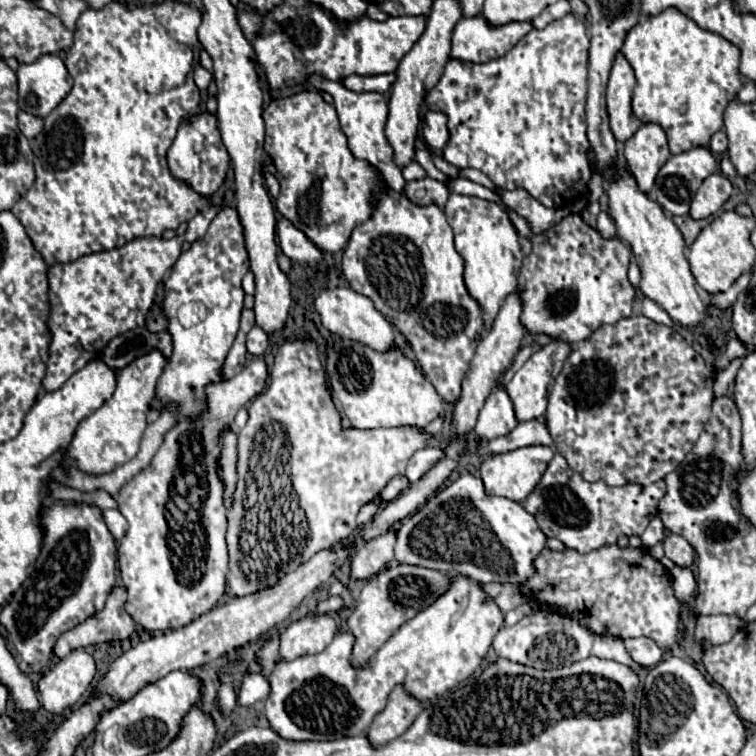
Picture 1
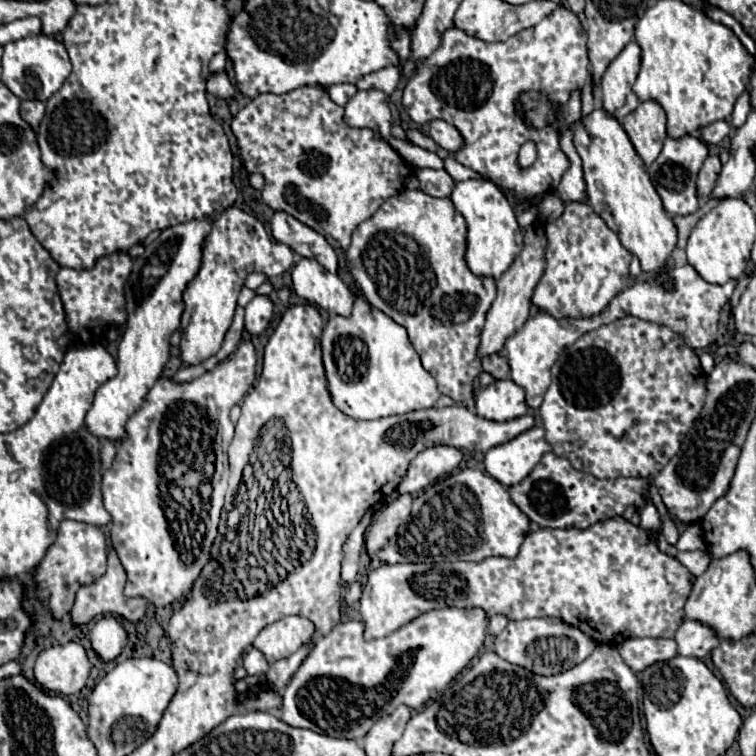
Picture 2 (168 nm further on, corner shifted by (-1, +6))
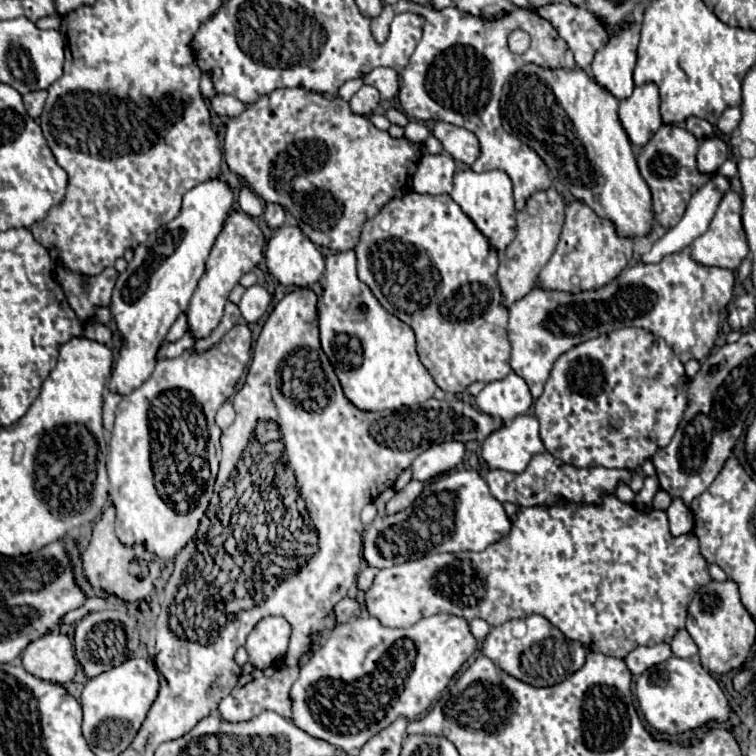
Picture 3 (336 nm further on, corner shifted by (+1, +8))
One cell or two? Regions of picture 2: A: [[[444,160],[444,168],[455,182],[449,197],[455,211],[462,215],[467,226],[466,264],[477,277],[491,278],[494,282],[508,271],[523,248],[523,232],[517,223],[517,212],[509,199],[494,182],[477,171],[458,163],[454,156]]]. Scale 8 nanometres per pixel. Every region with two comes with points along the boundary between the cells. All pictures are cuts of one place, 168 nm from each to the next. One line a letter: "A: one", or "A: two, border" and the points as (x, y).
A: two, border (487, 179), (467, 178), (455, 182)

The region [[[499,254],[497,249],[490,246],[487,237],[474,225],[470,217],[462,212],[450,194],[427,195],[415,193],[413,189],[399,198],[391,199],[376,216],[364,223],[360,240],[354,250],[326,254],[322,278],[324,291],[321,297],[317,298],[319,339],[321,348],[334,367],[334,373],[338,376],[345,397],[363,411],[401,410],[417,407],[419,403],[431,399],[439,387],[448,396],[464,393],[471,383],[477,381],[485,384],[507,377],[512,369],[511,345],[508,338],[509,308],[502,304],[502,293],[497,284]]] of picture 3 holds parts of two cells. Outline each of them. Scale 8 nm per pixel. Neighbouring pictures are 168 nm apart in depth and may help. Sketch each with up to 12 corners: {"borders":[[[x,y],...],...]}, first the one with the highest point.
{"borders":[[[450,197],[364,223],[360,281],[448,396],[507,377],[500,253]],[[325,255],[321,348],[363,411],[431,399],[415,333]]]}

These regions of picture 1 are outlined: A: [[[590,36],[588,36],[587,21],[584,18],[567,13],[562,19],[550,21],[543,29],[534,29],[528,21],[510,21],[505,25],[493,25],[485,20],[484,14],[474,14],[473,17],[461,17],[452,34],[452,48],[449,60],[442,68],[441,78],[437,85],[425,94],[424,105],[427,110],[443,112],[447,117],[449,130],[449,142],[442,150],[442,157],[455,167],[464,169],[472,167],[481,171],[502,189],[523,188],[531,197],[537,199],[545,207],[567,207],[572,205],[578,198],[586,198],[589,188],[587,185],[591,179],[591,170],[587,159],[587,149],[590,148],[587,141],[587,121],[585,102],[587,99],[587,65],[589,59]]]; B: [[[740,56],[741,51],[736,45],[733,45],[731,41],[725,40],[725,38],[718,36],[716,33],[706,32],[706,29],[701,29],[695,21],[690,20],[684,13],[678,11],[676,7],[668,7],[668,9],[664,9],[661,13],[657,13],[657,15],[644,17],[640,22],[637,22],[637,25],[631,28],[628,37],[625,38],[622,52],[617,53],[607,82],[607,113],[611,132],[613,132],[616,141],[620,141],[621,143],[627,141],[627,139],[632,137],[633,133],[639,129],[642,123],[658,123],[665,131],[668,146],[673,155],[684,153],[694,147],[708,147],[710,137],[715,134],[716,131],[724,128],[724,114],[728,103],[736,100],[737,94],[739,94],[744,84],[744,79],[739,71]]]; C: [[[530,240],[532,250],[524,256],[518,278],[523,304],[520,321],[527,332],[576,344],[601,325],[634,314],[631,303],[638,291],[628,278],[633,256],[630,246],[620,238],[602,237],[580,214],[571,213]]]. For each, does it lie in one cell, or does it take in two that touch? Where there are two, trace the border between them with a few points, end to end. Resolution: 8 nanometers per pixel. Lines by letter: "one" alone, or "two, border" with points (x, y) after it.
A: two, border (533, 28), (501, 56), (484, 62), (473, 62), (471, 60), (460, 60), (450, 57)
B: two, border (622, 52), (633, 71), (635, 80), (631, 97), (631, 109), (642, 122)
C: one

